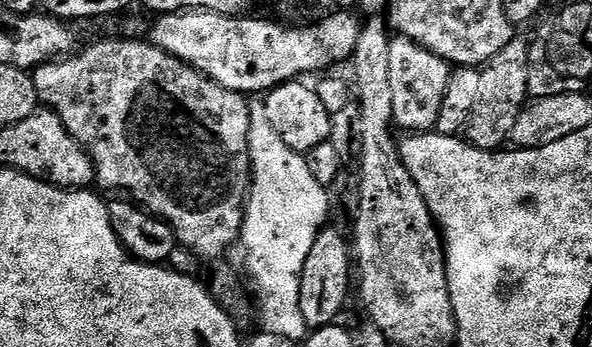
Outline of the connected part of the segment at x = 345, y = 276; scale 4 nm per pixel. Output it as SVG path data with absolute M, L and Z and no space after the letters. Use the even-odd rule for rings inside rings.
M326 226L318 232L307 262L303 262L303 274L299 282L300 309L308 329L330 327L344 308L349 296L349 271L354 271L355 256L350 241L337 228Z

